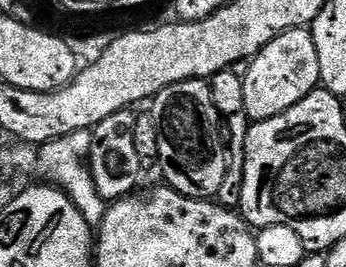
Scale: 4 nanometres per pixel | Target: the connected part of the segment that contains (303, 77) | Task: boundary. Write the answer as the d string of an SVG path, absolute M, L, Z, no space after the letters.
M307 27L292 28L282 33L269 42L257 56L253 56L252 60L250 74L244 76L244 112L249 121L274 118L290 110L290 106L298 106L298 102L302 102L306 94L321 87L318 46L314 46L314 38Z

